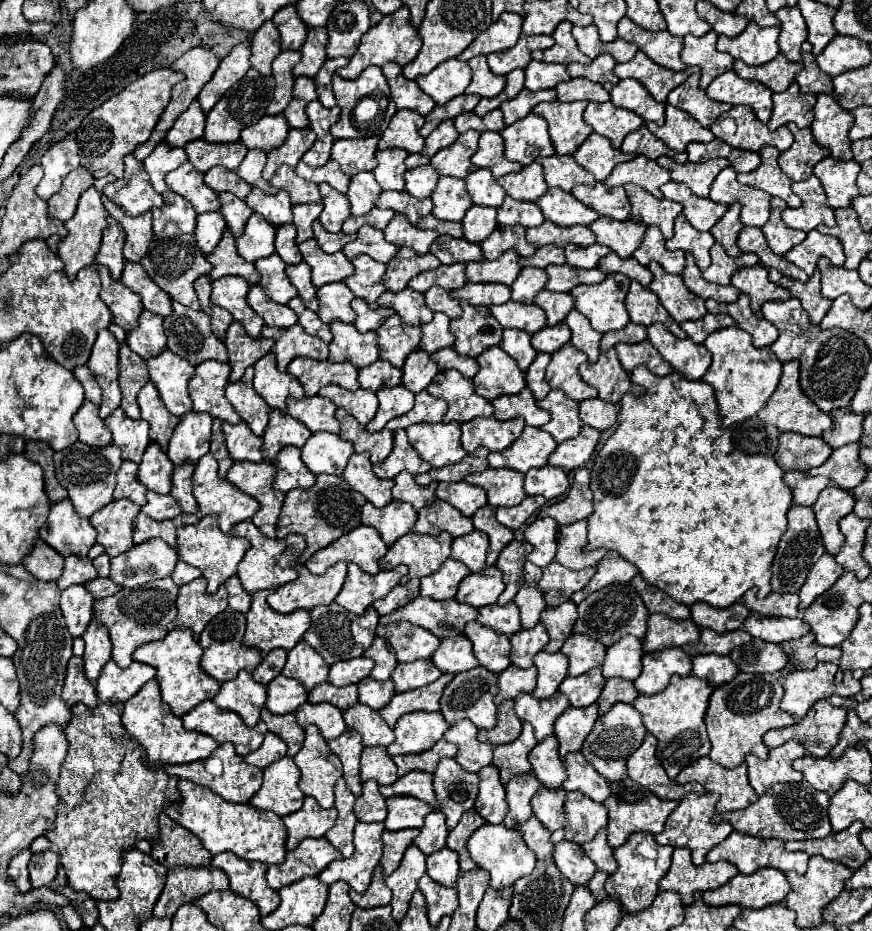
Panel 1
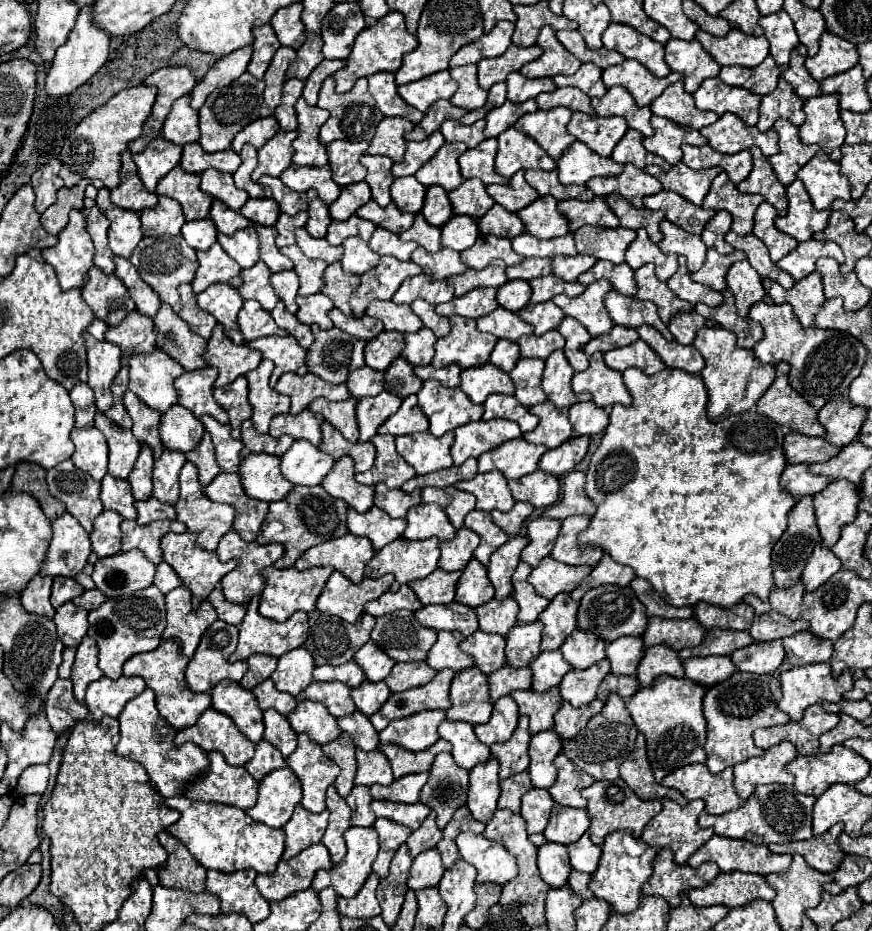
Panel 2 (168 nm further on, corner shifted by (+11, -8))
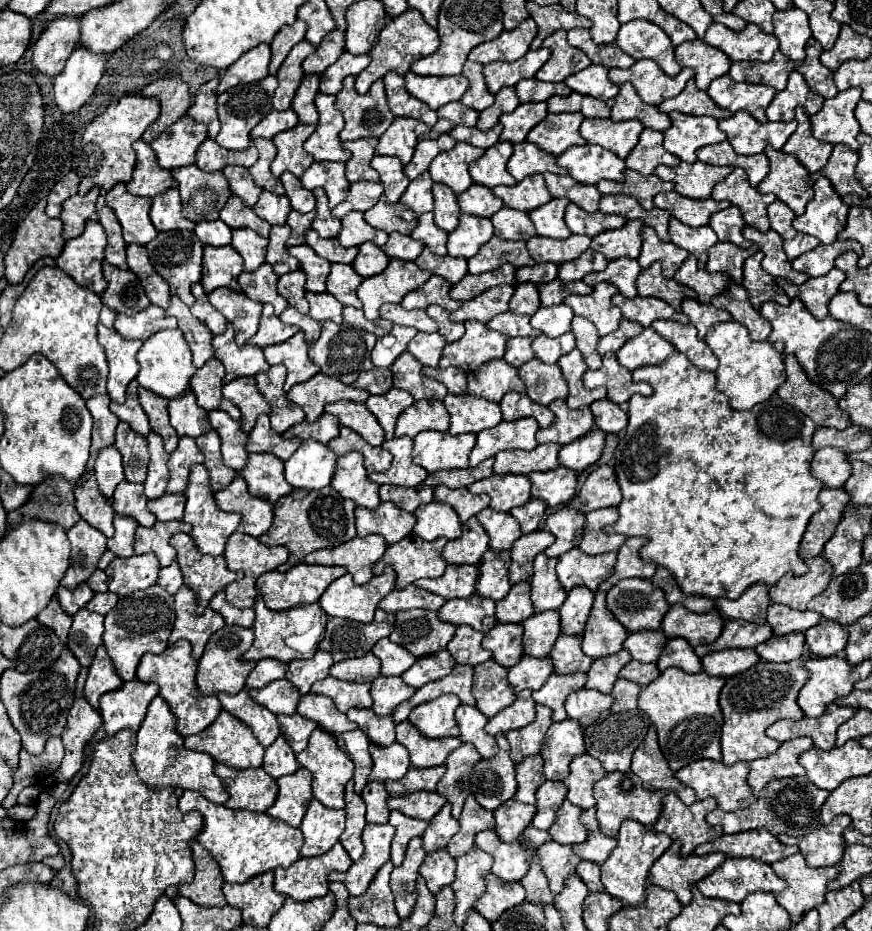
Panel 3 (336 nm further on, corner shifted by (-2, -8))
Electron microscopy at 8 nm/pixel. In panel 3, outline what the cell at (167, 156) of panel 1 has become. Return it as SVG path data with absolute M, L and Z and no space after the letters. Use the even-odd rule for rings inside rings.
M182 116L158 138L154 138L152 148L158 156L158 164L166 170L174 170L178 166L194 164L196 150L206 138L208 138L206 126L194 122L194 118L190 116Z

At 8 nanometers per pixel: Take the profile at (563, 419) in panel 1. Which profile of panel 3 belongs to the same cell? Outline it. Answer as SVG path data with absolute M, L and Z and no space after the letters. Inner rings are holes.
M554 400L548 408L554 412L554 422L548 428L536 432L538 444L548 444L548 442L568 444L574 438L584 436L594 426L592 412L588 406L572 410L566 406L564 400Z

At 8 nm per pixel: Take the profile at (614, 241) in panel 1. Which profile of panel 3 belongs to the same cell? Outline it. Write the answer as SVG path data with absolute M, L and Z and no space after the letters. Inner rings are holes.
M628 220L622 228L618 230L604 230L602 234L592 238L592 250L602 252L606 260L616 260L622 256L628 258L638 258L640 254L640 232L642 232L642 222L640 220Z

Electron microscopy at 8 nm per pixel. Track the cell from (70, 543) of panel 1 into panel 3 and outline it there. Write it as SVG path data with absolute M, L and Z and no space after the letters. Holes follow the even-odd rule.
M80 520L78 526L72 526L68 532L68 540L72 546L70 568L62 578L62 586L74 590L78 584L86 582L98 566L100 556L106 552L106 536L102 536L88 522Z

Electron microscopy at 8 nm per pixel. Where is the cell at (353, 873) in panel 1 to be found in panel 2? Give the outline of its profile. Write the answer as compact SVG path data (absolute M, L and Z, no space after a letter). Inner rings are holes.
M349 828L345 832L345 842L347 854L341 864L333 866L331 870L319 870L315 874L311 884L315 892L333 886L339 896L353 898L365 884L379 850L377 832L375 828Z

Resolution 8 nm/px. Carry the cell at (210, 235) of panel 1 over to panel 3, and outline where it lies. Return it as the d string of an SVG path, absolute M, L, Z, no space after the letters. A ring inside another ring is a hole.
M212 220L212 222L198 222L194 228L194 234L210 246L226 246L232 240L232 228L228 228L222 220Z

